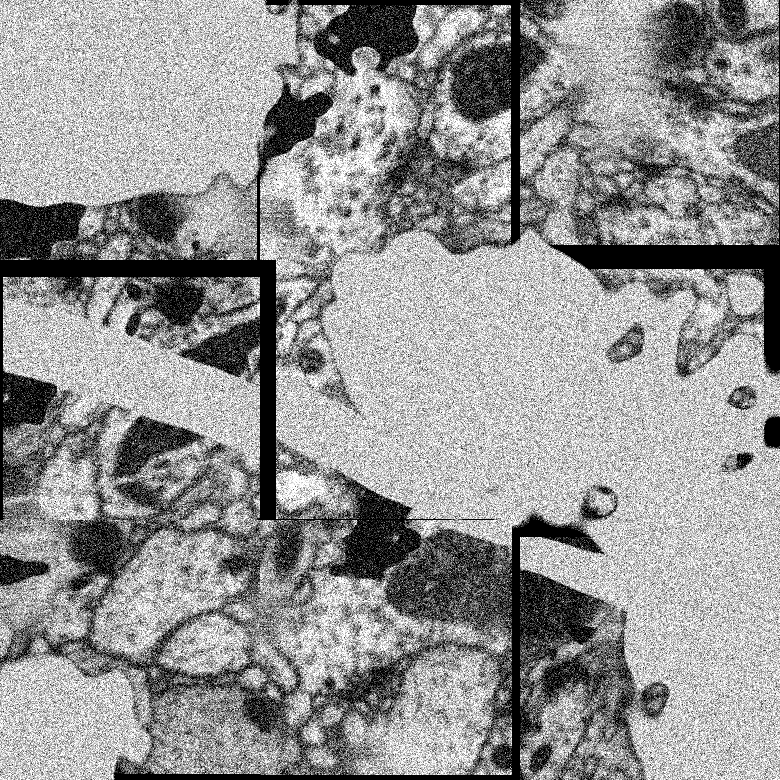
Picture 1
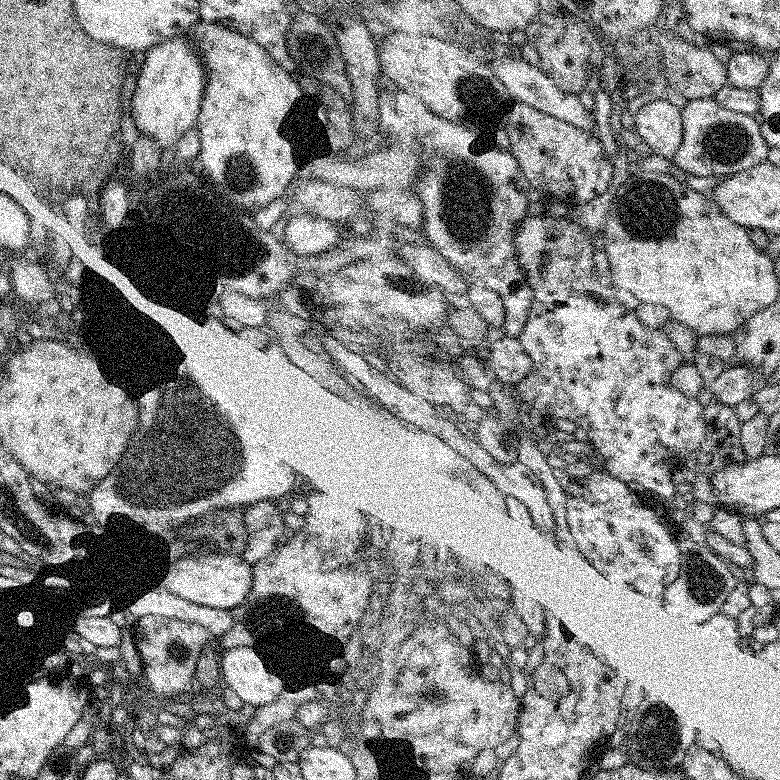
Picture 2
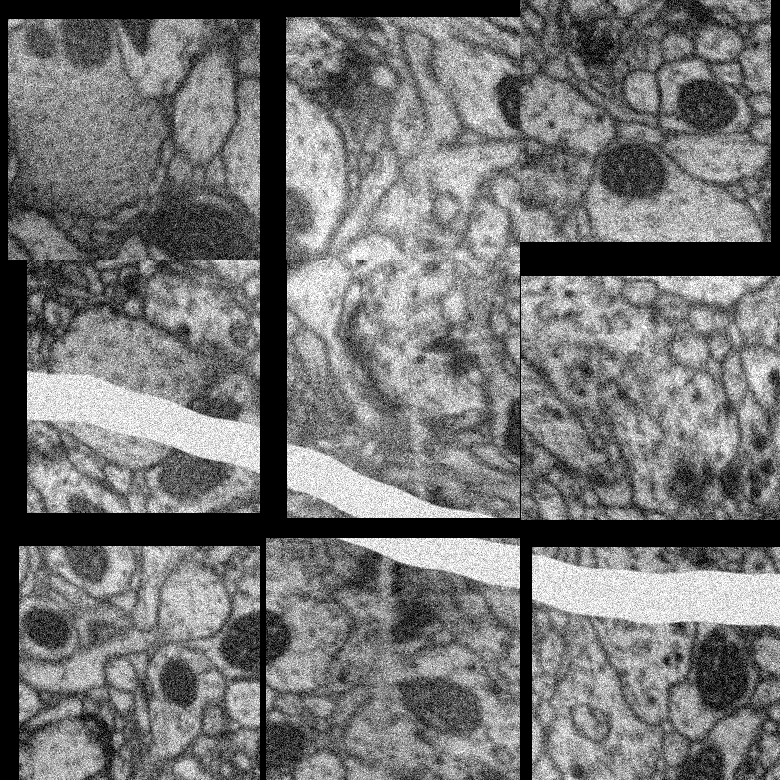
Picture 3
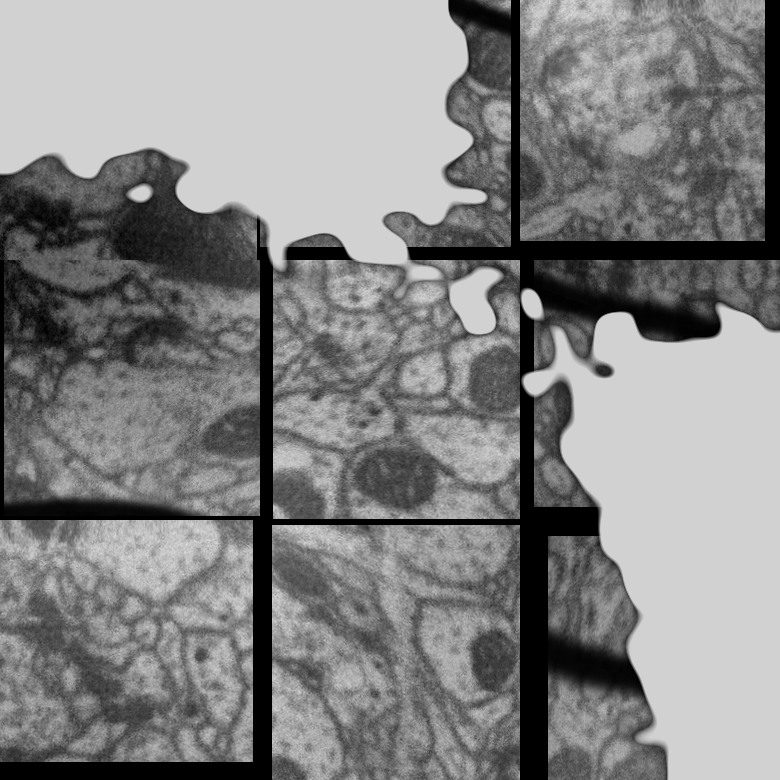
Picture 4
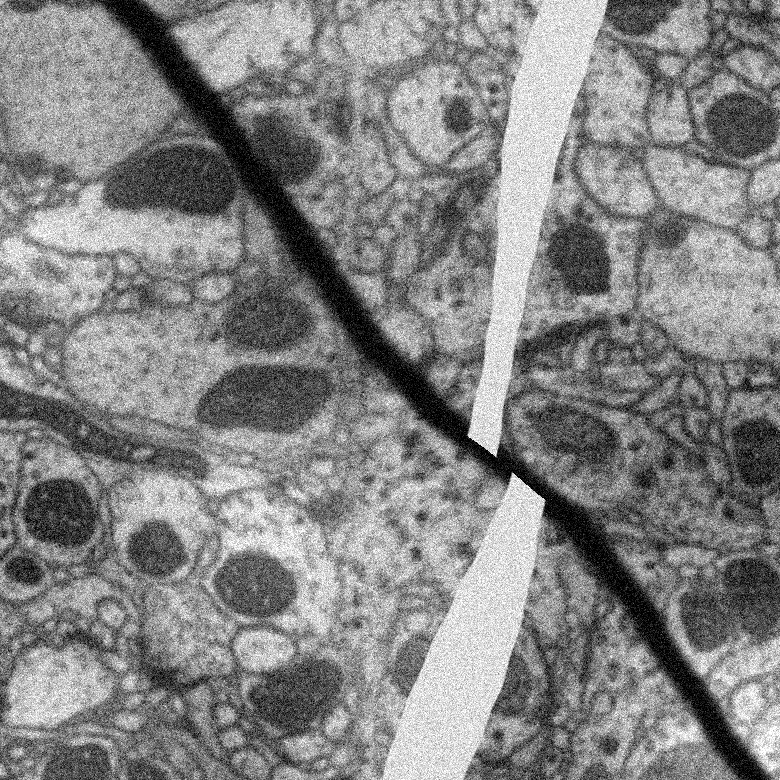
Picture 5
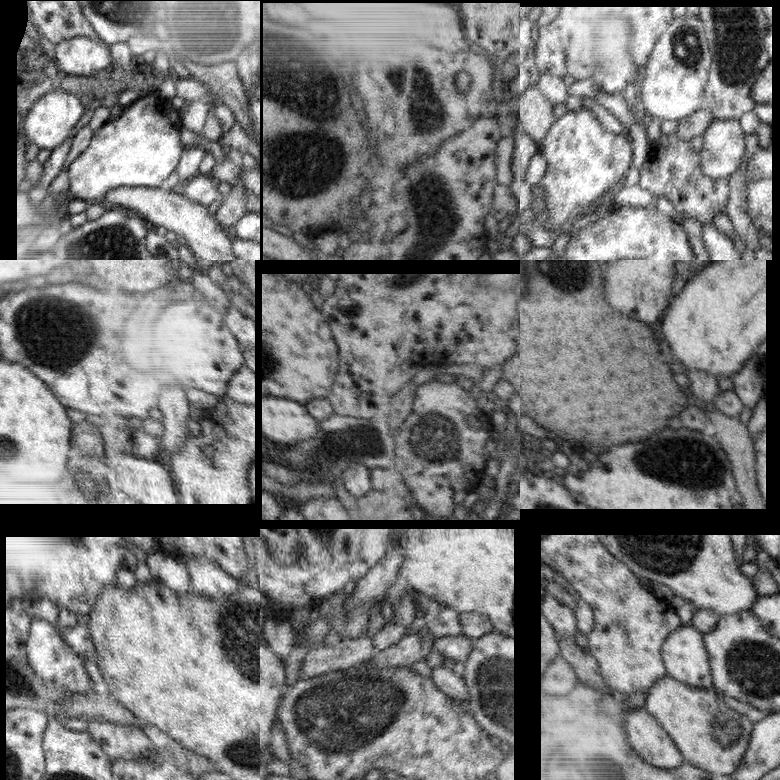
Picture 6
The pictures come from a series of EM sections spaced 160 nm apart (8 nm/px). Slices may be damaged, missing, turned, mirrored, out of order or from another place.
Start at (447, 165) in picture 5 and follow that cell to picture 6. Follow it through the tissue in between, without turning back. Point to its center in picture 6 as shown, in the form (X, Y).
(562, 677)

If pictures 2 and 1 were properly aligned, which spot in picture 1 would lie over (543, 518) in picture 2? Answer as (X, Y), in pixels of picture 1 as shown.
(506, 181)

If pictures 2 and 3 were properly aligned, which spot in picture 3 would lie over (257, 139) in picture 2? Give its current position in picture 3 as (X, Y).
(290, 166)

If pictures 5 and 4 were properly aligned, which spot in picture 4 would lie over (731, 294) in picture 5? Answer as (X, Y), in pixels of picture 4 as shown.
(173, 532)

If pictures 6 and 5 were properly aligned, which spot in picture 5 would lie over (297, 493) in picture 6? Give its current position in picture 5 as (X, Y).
(278, 725)

